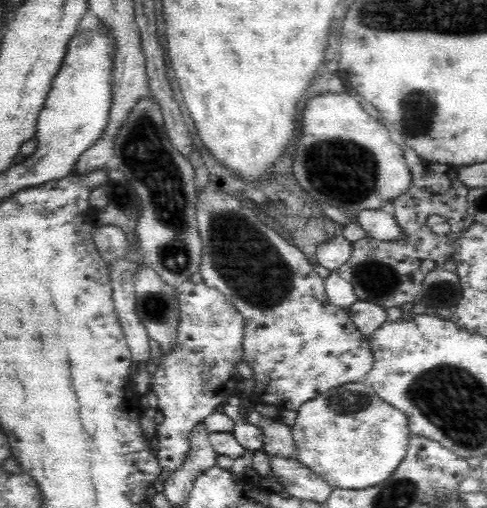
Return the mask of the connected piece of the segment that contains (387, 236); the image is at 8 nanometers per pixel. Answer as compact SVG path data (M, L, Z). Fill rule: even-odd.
M364 209L358 211L355 220L365 230L367 236L372 236L378 240L400 241L405 240L403 229L398 221L390 213L378 210Z

